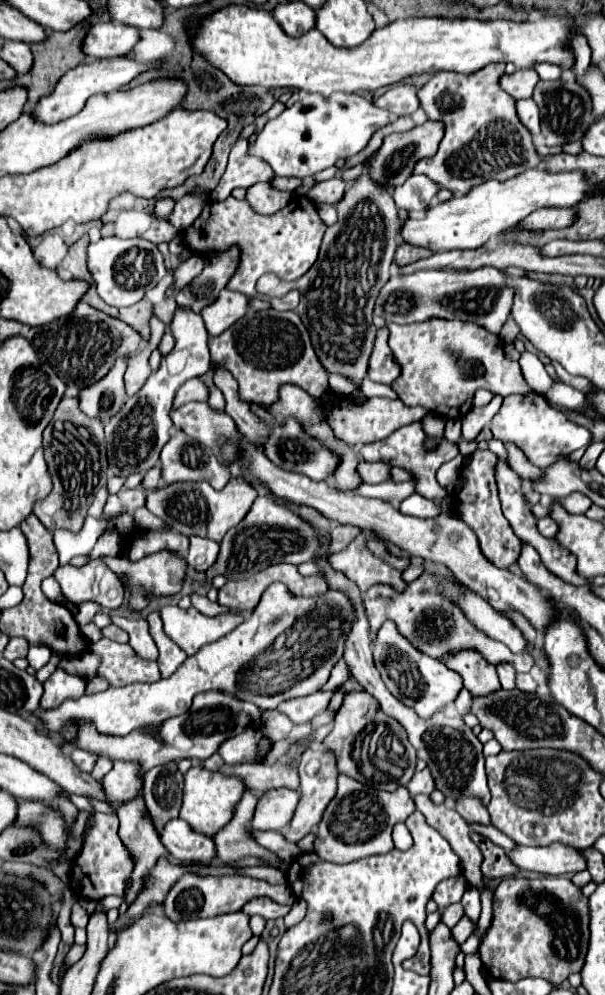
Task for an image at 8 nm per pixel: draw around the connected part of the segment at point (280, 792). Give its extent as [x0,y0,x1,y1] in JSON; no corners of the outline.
[251,788,299,830]

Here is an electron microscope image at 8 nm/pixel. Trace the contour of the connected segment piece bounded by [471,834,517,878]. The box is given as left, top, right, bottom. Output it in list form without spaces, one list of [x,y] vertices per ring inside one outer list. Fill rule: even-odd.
[[[471,834],[471,840],[475,844],[479,844],[481,854],[483,854],[483,864],[481,864],[481,872],[487,878],[505,878],[505,876],[513,876],[517,872],[517,868],[507,860],[505,850],[495,846],[491,840],[479,836],[479,834]]]

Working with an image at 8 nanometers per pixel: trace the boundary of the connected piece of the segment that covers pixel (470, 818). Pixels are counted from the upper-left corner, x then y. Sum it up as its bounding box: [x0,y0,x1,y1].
[456,796,492,825]

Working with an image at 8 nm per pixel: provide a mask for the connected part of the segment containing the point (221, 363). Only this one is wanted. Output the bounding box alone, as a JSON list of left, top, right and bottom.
[209,310,329,404]

